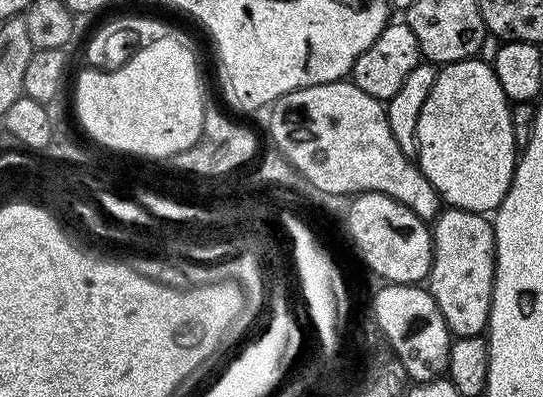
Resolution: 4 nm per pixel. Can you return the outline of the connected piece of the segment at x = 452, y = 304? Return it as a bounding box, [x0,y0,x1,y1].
[425,209,495,338]

